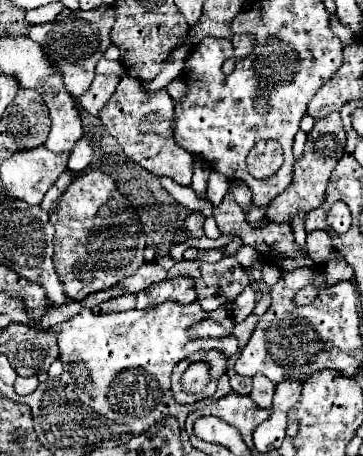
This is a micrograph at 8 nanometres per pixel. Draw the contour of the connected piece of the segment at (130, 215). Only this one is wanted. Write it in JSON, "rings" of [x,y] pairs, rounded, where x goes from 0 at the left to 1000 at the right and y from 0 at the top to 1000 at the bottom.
{"rings":[[[240,373],[234,382],[218,382],[168,425],[157,452],[135,469],[135,482],[152,500],[152,588],[163,614],[174,618],[179,645],[196,658],[229,658],[240,645],[328,623],[339,610],[372,601],[377,588],[399,575],[394,548],[405,539],[405,518],[394,509],[388,478],[372,452],[361,452],[355,439],[322,417],[317,395],[278,373]]]}

